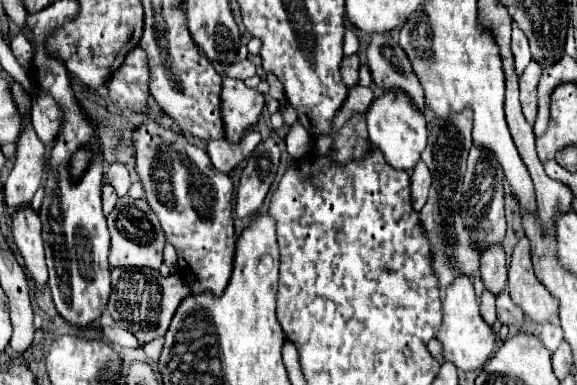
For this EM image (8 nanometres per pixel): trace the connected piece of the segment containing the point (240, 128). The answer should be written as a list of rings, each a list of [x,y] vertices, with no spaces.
[[[224,78],[220,106],[226,140],[238,144],[238,138],[258,122],[264,108],[264,96],[258,90],[248,88],[242,80]]]

